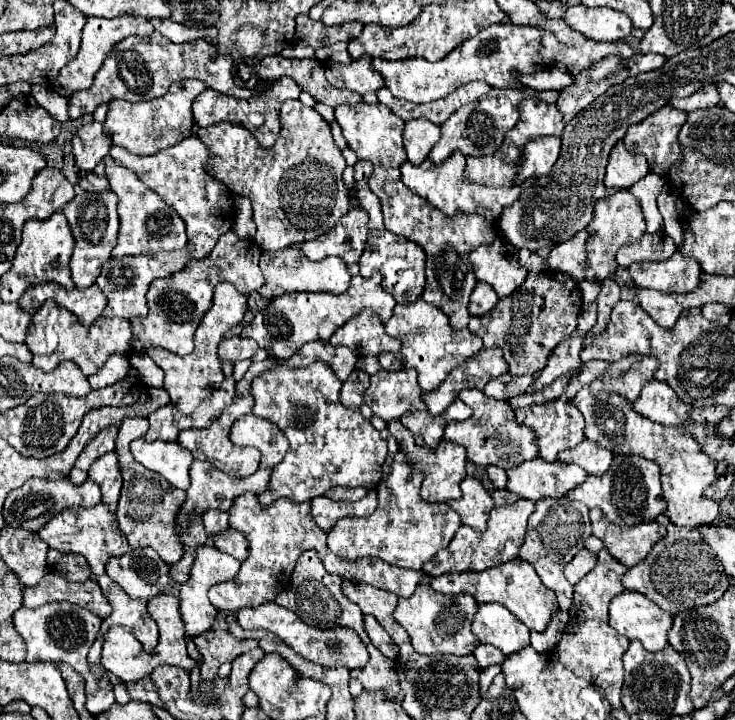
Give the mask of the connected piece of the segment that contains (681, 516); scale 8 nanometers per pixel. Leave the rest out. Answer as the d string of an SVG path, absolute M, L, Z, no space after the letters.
M583 386L575 398L569 400L577 406L585 418L585 436L611 450L613 454L639 454L653 460L661 468L661 484L667 500L665 514L675 526L695 528L711 524L717 518L719 506L715 500L705 498L703 490L715 480L715 462L701 450L691 434L681 426L661 426L637 414L627 398L615 392L591 394L589 386Z

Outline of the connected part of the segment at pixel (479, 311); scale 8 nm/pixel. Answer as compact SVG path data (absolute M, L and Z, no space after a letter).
M477 282L475 290L471 294L471 300L469 300L469 314L483 316L497 304L497 300L499 300L499 296L495 294L495 290L489 284Z

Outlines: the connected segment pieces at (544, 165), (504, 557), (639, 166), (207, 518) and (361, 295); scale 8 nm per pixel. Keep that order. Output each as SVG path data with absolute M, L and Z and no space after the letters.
M557 136L529 140L523 146L523 160L519 162L519 172L515 174L513 184L521 186L527 178L547 176L559 158L559 148L561 148L561 138Z
M519 500L511 506L503 506L503 508L493 508L489 514L489 528L485 532L475 532L469 526L461 526L457 530L457 534L453 536L451 544L445 550L439 550L439 554L435 554L435 558L431 558L427 562L427 566L423 566L423 570L429 576L439 576L445 574L447 570L487 570L493 566L501 566L513 558L519 556L519 548L525 542L525 528L527 528L527 518L531 516L533 510L533 502L529 500Z
M617 142L615 148L611 150L611 156L609 156L605 186L619 188L619 190L631 188L635 182L639 182L647 174L649 174L647 160L641 154L633 156L631 152L625 150L625 146L621 142Z
M207 510L203 514L203 524L207 534L215 534L215 530L225 530L229 526L229 512L225 510Z
M375 272L369 278L353 276L349 288L343 294L331 294L331 292L299 292L299 294L283 294L279 298L271 298L269 306L257 312L253 322L243 328L241 336L257 340L259 348L265 348L269 356L275 358L291 358L303 344L313 340L329 340L331 334L343 326L353 314L359 314L363 308L375 310L383 322L387 322L395 308L395 298L383 290L381 286L381 274Z

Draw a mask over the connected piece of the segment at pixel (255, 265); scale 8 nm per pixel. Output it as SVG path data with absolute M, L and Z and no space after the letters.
M229 230L223 234L209 256L201 260L191 260L181 272L175 272L167 278L155 280L147 292L147 318L131 318L133 346L141 350L149 350L153 346L161 346L173 354L185 356L193 350L193 334L199 326L205 312L211 308L211 296L219 282L233 282L235 288L243 294L251 294L263 286L263 274L259 270L261 250L253 240L239 240Z

